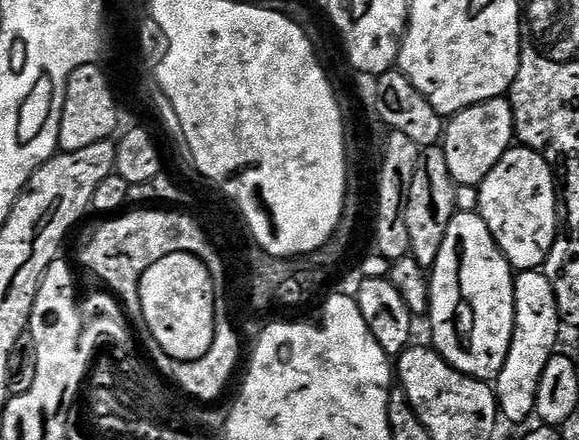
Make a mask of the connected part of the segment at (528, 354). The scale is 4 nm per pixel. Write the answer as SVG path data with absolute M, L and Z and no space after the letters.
M536 269L518 272L513 278L513 294L515 295L513 338L509 354L503 363L503 371L499 371L497 376L495 392L500 416L514 423L520 423L528 417L532 418L537 412L539 379L543 379L547 363L558 352L557 336L563 333L563 326L559 319L559 307L555 303L555 291L544 272Z

